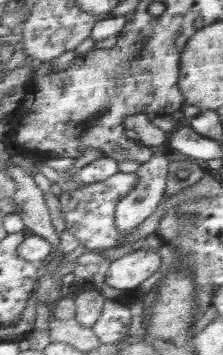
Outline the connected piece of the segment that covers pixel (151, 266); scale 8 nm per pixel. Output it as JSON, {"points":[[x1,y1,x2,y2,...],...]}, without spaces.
{"points":[[138,250,113,262,106,274,110,288,130,290,144,284,162,268,162,256,158,250]]}

